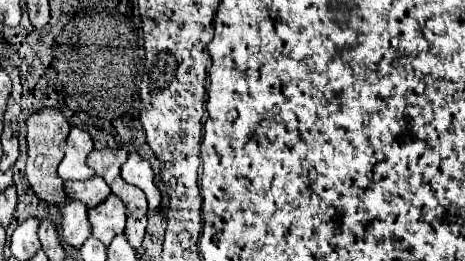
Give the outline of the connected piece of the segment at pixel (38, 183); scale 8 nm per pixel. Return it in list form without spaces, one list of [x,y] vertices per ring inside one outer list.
[[[42,108],[28,116],[26,120],[26,142],[28,142],[28,162],[26,162],[26,178],[32,190],[50,204],[62,204],[66,200],[64,180],[58,176],[58,164],[62,160],[62,152],[58,148],[60,140],[64,140],[70,132],[68,120],[56,108]]]

